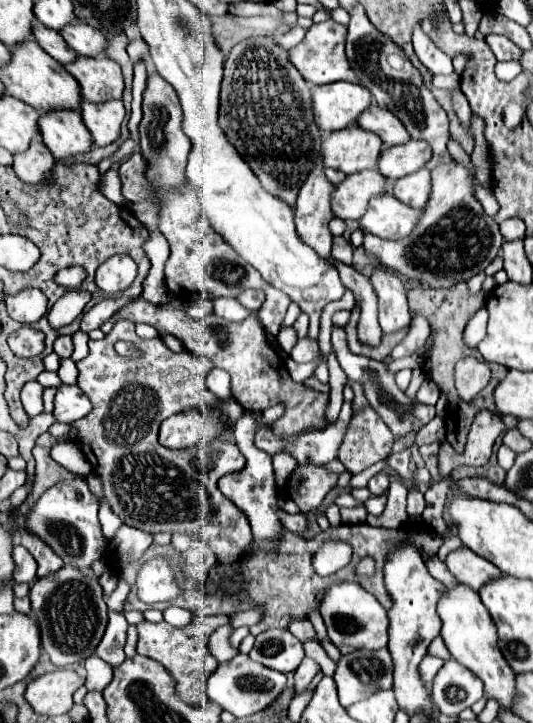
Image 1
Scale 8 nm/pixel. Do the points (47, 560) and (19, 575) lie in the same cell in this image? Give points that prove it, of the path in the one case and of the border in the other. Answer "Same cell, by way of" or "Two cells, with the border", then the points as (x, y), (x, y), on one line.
Two cells, with the border (20, 544), (36, 559), (38, 565), (37, 578)

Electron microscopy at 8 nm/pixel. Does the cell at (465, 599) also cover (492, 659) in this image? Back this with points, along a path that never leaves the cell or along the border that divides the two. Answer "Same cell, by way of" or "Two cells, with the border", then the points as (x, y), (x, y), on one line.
Same cell, by way of (486, 654)

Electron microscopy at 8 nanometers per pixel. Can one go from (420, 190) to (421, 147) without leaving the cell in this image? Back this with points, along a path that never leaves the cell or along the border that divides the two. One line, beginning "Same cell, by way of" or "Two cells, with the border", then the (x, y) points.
Two cells, with the border (391, 185), (396, 180), (406, 177), (408, 176), (408, 174), (413, 174), (414, 172), (417, 172), (418, 170), (421, 170), (422, 168), (426, 167)

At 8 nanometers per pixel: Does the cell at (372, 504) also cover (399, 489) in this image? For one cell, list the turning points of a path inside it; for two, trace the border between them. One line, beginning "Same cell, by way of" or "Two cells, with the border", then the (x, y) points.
Two cells, with the border (368, 515), (379, 516), (383, 514), (384, 508), (387, 504), (387, 493)

